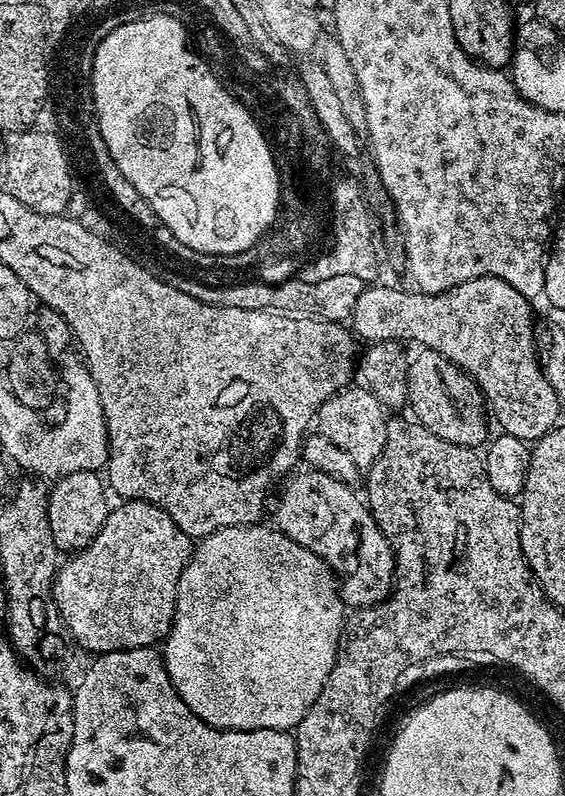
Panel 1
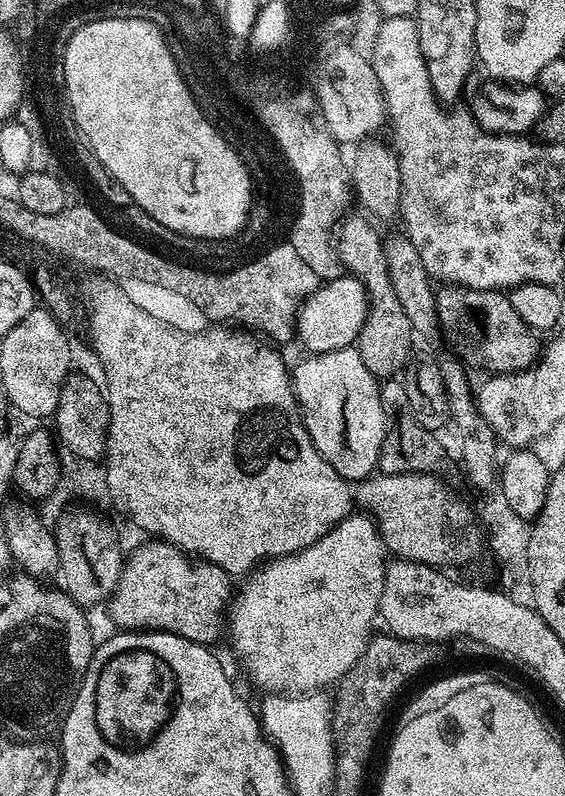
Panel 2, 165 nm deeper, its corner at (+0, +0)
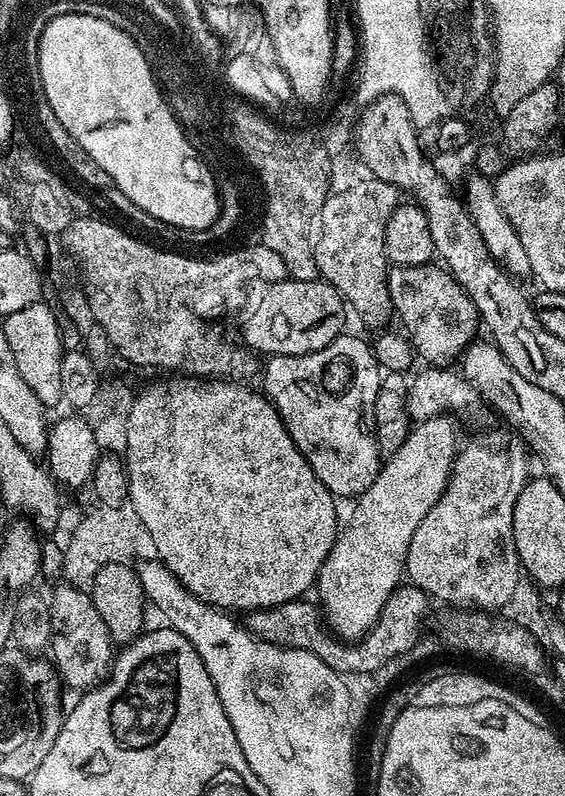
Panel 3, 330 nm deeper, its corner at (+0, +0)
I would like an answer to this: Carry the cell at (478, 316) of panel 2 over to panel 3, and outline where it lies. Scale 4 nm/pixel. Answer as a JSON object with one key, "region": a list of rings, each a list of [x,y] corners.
{"region":[[[434,262],[412,266],[393,265],[388,270],[388,289],[390,290],[392,307],[395,315],[400,315],[404,324],[405,335],[412,343],[415,355],[423,363],[435,367],[447,367],[451,365],[454,358],[459,359],[468,345],[477,337],[477,330],[480,330],[479,312],[472,298],[466,295],[465,290],[453,278],[443,265]]]}

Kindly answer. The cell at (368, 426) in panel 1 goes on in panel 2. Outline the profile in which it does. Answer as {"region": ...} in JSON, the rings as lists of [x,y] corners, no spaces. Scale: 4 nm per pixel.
{"region":[[[354,346],[346,348],[339,348],[338,350],[330,350],[329,352],[318,352],[315,354],[305,355],[305,360],[300,360],[290,372],[290,379],[292,382],[292,389],[296,392],[296,403],[300,409],[300,417],[304,419],[304,425],[306,430],[310,434],[310,438],[314,442],[314,446],[318,450],[318,454],[322,454],[322,458],[326,462],[330,462],[330,466],[334,466],[334,470],[338,470],[338,474],[343,480],[349,482],[359,482],[361,480],[367,480],[369,476],[373,475],[377,471],[380,462],[380,451],[382,450],[382,442],[384,436],[390,427],[390,417],[387,412],[384,411],[382,406],[382,398],[380,397],[380,385],[381,381],[374,374],[370,374],[370,370],[366,370],[366,362],[362,362],[360,352]]]}

